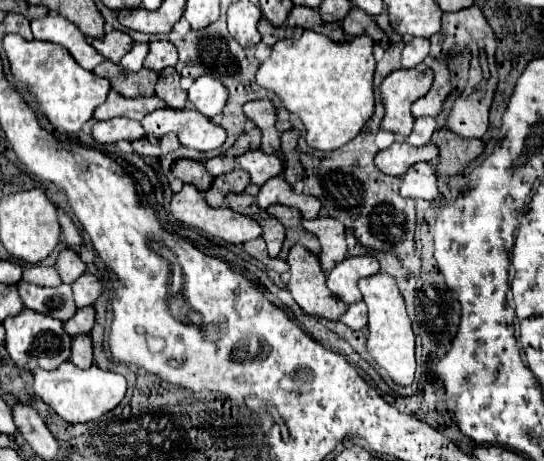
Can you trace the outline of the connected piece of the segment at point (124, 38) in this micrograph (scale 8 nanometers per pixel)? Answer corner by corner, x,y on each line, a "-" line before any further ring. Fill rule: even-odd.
113,30
109,34
105,34
103,38
99,40
93,40
91,46
101,52
107,60
111,62
119,62
133,46
133,40
127,32
121,32
121,30

